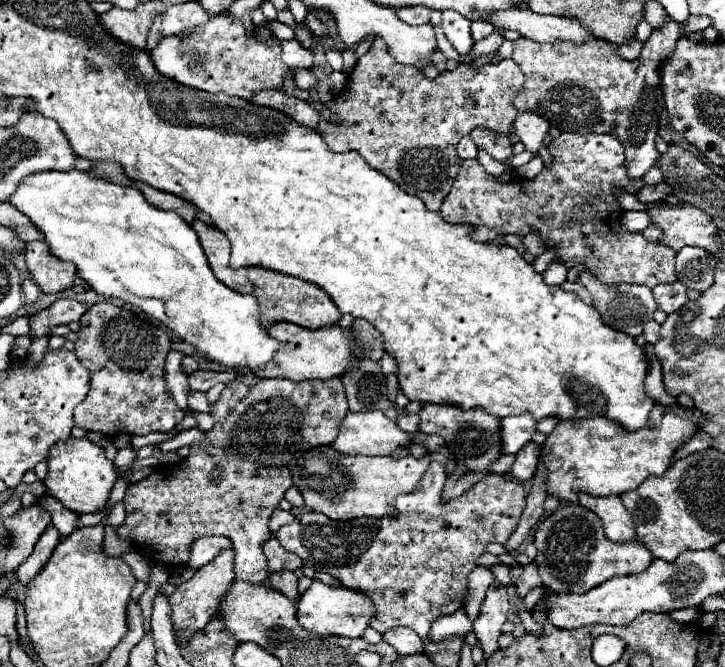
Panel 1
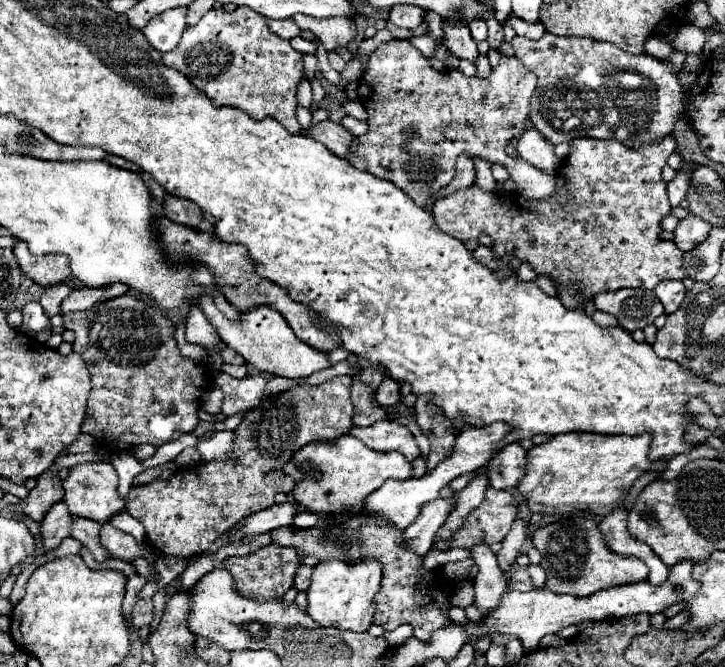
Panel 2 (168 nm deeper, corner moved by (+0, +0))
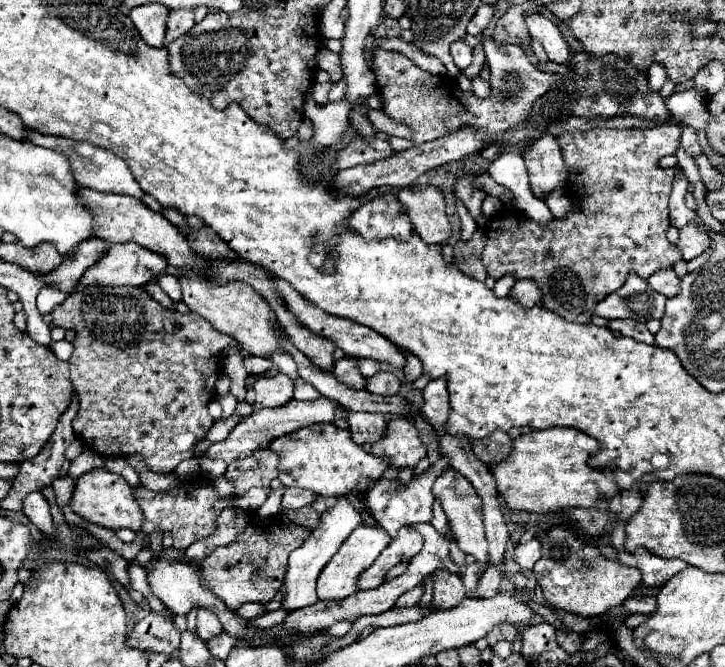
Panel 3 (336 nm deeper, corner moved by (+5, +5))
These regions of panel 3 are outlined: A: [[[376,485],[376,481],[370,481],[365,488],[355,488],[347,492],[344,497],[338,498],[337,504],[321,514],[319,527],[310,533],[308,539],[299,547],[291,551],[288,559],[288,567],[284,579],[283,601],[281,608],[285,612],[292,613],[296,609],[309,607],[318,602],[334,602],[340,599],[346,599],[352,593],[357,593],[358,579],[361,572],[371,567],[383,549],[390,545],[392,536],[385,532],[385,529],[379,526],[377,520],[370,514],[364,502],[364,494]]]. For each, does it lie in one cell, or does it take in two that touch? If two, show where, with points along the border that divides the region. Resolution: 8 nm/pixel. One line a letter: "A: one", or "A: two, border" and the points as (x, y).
A: two, border (344, 495), (360, 515), (360, 523), (320, 570), (315, 583), (320, 601)

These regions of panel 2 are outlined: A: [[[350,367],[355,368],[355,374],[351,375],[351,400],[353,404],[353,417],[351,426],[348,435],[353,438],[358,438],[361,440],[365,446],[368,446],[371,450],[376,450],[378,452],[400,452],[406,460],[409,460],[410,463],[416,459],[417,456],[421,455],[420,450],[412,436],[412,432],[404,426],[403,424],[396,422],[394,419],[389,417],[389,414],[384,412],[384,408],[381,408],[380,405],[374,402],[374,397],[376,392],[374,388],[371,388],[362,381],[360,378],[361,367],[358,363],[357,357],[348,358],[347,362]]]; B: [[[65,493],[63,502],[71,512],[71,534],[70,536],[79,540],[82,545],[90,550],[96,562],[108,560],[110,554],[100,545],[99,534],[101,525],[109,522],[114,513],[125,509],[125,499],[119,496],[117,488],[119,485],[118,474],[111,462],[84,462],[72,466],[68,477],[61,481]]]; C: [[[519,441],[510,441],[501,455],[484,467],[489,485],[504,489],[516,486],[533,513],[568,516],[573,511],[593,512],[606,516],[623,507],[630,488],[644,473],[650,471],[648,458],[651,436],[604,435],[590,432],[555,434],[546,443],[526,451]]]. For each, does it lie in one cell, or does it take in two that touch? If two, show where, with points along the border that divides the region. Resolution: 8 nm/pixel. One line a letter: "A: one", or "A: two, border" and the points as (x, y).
A: two, border (389, 418), (379, 419), (365, 426), (353, 425)
B: two, border (71, 515), (88, 517), (101, 524)
C: two, border (527, 451), (525, 473), (517, 482), (517, 486)

